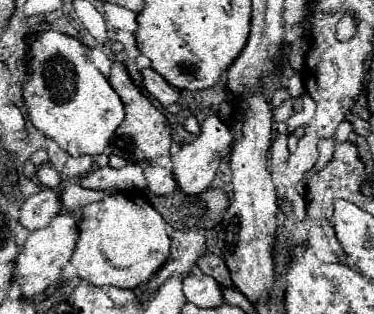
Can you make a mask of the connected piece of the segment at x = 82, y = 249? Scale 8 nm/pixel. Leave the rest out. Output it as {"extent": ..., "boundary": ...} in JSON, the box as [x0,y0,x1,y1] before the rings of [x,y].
{"extent":[70,192,170,290],"boundary":[[[114,192],[100,202],[84,206],[76,218],[80,234],[70,264],[76,268],[78,278],[92,286],[132,290],[148,282],[170,254],[164,218],[150,204],[136,204],[122,192]]]}

